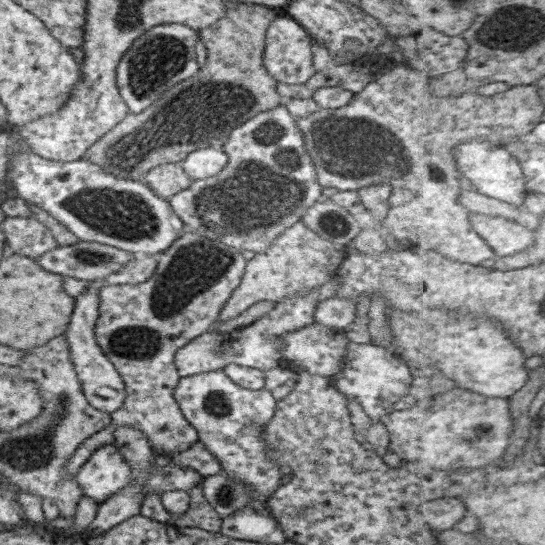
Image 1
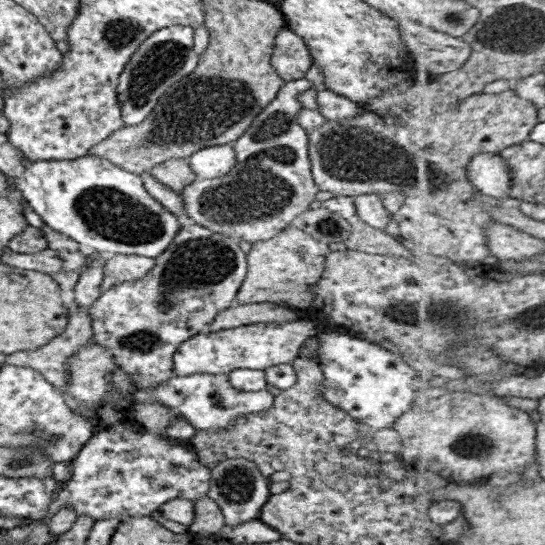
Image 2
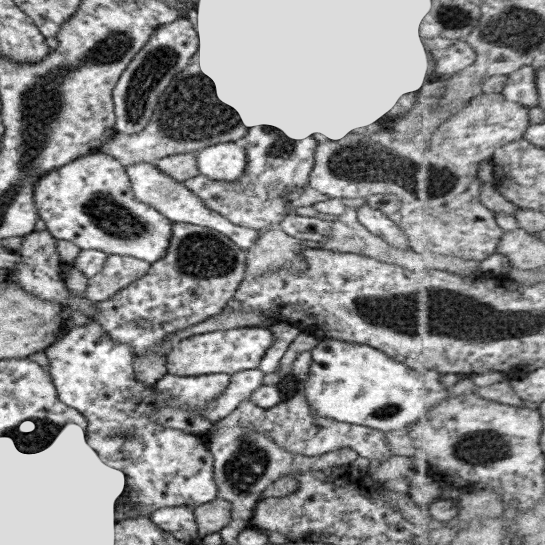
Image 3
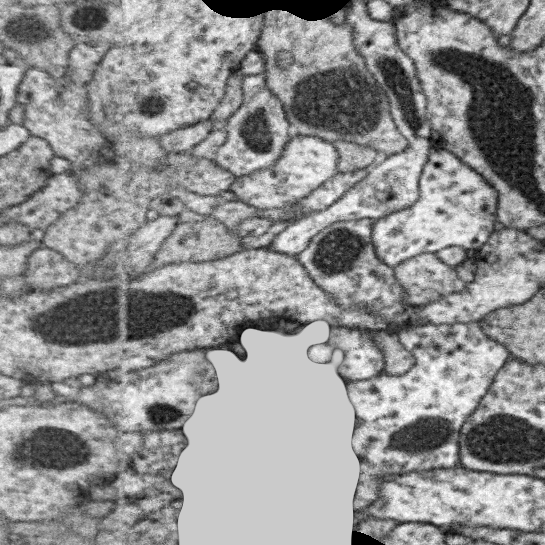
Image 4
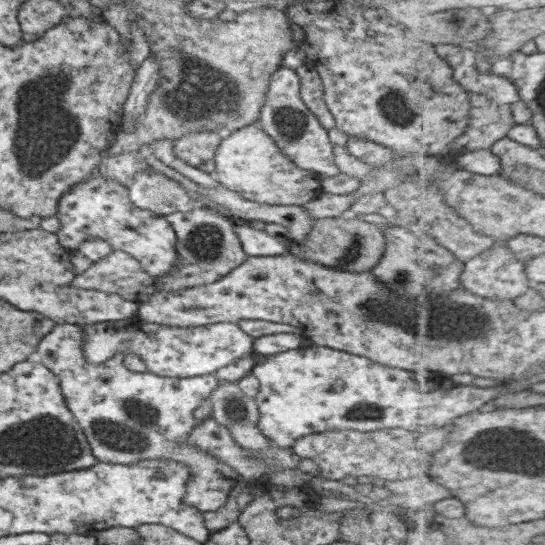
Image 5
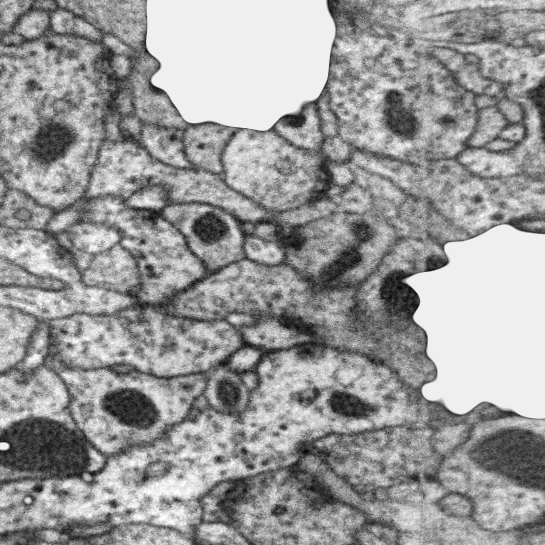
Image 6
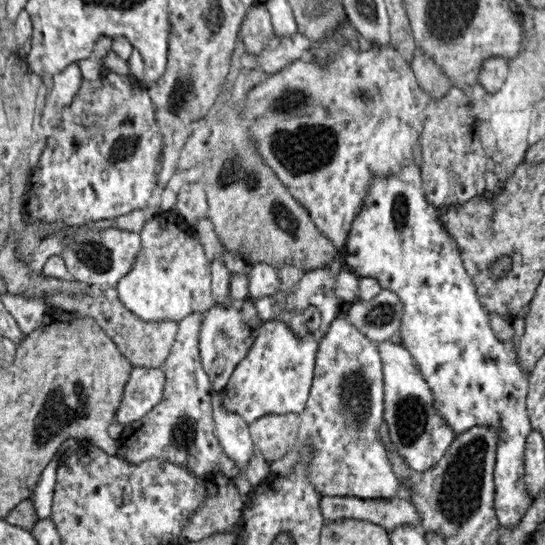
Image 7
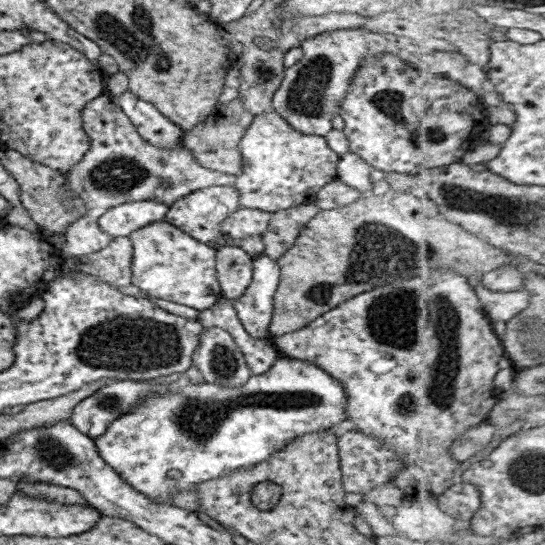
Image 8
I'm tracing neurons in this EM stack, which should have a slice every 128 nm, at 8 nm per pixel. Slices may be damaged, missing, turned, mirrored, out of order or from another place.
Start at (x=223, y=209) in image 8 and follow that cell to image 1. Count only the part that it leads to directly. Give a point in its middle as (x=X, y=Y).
(x=139, y=327)

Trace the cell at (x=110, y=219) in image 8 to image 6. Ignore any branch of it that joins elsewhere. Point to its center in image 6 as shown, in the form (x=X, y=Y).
(x=94, y=239)

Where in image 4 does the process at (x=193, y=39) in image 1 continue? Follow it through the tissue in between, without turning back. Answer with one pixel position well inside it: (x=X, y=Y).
(x=393, y=185)

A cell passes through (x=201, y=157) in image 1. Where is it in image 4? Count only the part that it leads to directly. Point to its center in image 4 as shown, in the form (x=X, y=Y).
(x=306, y=162)

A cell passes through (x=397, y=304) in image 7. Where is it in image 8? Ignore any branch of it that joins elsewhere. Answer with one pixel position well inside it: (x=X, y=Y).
(x=220, y=361)

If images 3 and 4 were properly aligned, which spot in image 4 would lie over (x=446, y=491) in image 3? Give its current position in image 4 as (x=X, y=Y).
(x=98, y=491)

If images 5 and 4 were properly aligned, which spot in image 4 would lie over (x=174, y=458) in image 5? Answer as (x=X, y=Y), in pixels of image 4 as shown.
(x=370, y=458)

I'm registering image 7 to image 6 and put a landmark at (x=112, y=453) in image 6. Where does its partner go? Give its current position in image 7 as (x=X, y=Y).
(x=461, y=423)

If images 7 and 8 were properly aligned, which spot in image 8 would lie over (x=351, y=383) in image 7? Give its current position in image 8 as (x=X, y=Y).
(x=158, y=345)

